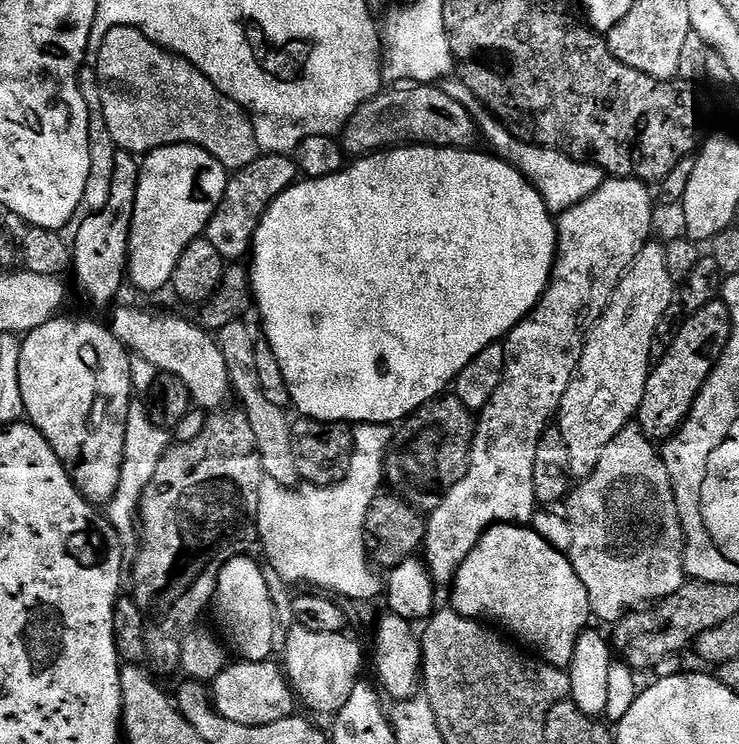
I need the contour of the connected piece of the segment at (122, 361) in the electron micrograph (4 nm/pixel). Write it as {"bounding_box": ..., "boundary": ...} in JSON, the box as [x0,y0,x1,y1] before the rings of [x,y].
{"bounding_box":[18,314,134,505],"boundary":[[[61,314],[56,319],[38,326],[34,331],[23,337],[20,345],[20,366],[18,380],[22,386],[22,402],[27,423],[33,424],[44,435],[46,442],[54,450],[54,454],[64,463],[64,469],[74,482],[77,490],[85,496],[91,504],[107,505],[108,501],[116,497],[118,482],[122,482],[122,462],[124,461],[124,447],[126,446],[126,418],[130,406],[134,403],[132,396],[132,364],[128,361],[129,349],[115,336],[107,323],[99,324],[96,320],[71,320],[67,314]]]}

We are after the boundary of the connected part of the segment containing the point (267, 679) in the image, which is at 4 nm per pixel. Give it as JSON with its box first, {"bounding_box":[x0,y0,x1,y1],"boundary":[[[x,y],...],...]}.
{"bounding_box":[210,659,298,726],"boundary":[[[275,659],[229,663],[225,671],[211,682],[210,695],[216,711],[224,718],[230,718],[230,722],[238,722],[238,726],[270,726],[290,718],[298,708],[298,697],[284,668]]]}

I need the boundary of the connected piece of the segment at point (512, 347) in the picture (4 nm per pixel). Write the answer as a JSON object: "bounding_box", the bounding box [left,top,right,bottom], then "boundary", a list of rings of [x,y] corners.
{"bounding_box":[422,178,654,586],"boundary":[[[608,178],[605,179],[602,186],[598,186],[598,190],[594,190],[594,194],[590,194],[590,198],[578,202],[578,206],[574,206],[570,210],[559,213],[556,226],[557,258],[555,264],[552,266],[552,277],[548,280],[548,288],[540,296],[536,307],[523,320],[519,320],[515,328],[508,333],[506,339],[503,341],[504,353],[506,354],[506,366],[502,374],[502,382],[498,386],[498,390],[494,390],[494,398],[490,398],[490,402],[484,407],[483,412],[479,413],[476,437],[472,440],[472,449],[468,455],[468,469],[466,470],[466,474],[446,493],[438,507],[431,509],[430,515],[427,517],[426,527],[424,529],[424,543],[422,545],[422,559],[428,566],[429,574],[432,575],[433,584],[437,586],[443,586],[443,584],[444,586],[451,585],[452,579],[458,574],[458,566],[462,566],[466,554],[470,554],[470,550],[474,550],[474,546],[480,540],[480,535],[487,528],[491,528],[494,524],[518,524],[524,526],[536,515],[538,505],[534,498],[534,454],[538,451],[538,442],[542,438],[544,431],[557,419],[562,398],[566,394],[566,390],[570,386],[573,376],[576,375],[576,368],[580,365],[582,350],[584,349],[584,341],[586,339],[585,330],[591,329],[592,325],[599,320],[602,313],[606,310],[606,306],[610,302],[610,298],[614,294],[618,282],[624,276],[624,273],[627,272],[628,267],[634,262],[634,258],[638,258],[638,254],[642,251],[645,244],[649,243],[650,237],[653,235],[652,212],[654,200],[652,200],[651,194],[648,193],[648,188],[649,185],[643,180]]]}

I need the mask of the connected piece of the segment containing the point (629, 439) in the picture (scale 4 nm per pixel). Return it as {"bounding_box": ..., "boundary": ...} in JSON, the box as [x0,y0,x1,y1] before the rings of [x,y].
{"bounding_box":[566,422,686,626],"boundary":[[[633,422],[618,433],[602,450],[602,458],[598,458],[598,466],[594,466],[594,474],[590,474],[586,479],[579,481],[566,497],[566,519],[570,534],[573,535],[570,546],[566,551],[569,560],[572,561],[574,570],[578,578],[582,578],[582,586],[586,586],[586,594],[590,598],[592,616],[595,619],[605,620],[608,626],[615,625],[616,621],[623,618],[624,613],[635,610],[641,606],[651,605],[657,600],[664,600],[670,594],[674,594],[686,582],[684,570],[684,527],[680,525],[680,515],[678,514],[678,502],[670,482],[670,474],[664,465],[664,457],[661,449],[649,438],[640,428],[639,423]]]}

